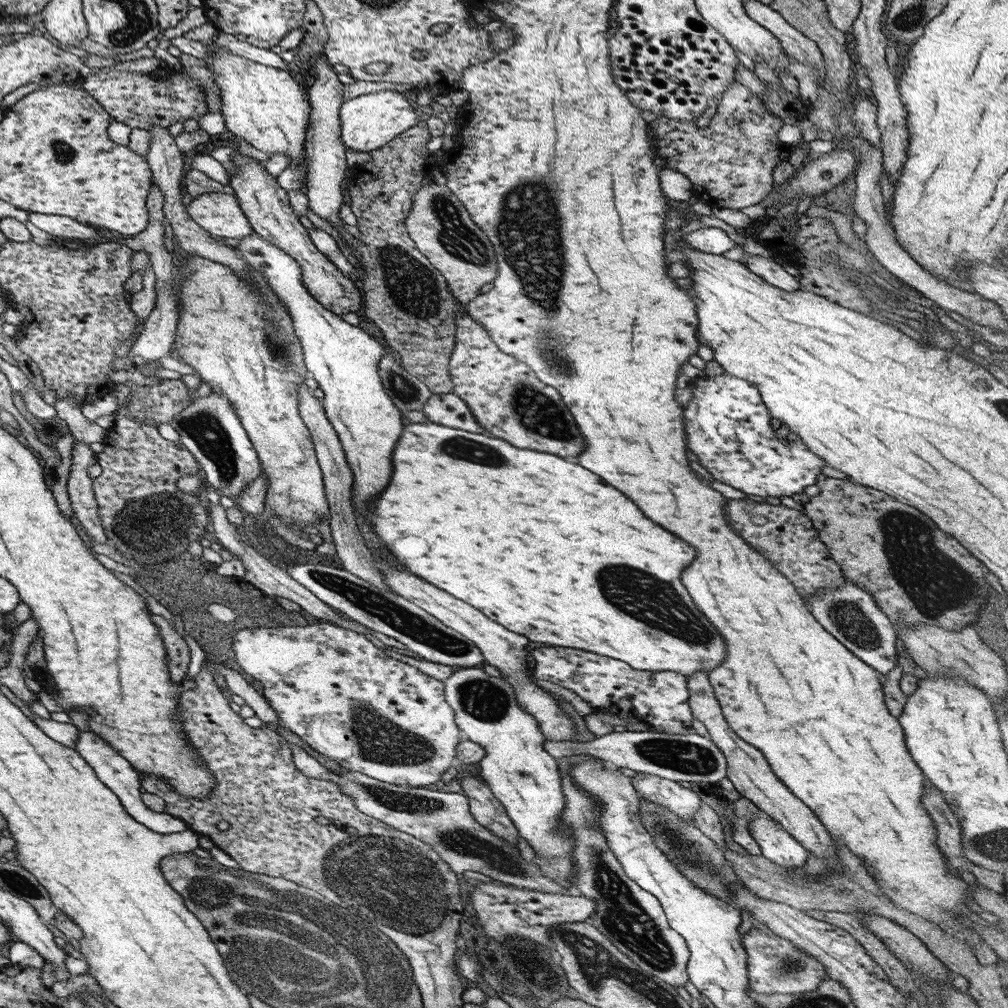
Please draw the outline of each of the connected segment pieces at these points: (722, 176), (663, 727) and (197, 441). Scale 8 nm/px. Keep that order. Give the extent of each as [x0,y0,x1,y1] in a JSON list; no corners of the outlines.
[[648,81,792,210],[530,646,693,734],[166,392,260,499]]

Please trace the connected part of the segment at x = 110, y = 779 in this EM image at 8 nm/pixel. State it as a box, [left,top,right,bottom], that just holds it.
[74,731,186,834]

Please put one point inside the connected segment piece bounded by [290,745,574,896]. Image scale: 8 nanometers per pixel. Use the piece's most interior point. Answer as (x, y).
(441, 819)

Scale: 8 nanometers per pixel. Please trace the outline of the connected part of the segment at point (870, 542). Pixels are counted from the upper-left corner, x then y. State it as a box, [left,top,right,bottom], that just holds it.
[801,474,991,631]

